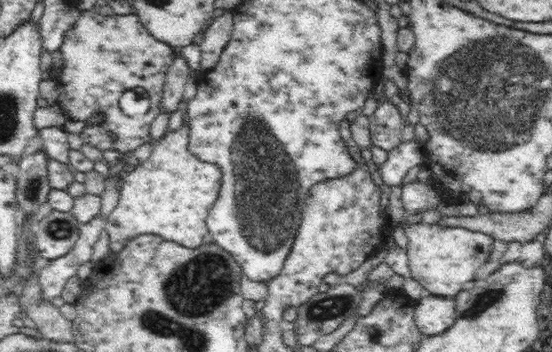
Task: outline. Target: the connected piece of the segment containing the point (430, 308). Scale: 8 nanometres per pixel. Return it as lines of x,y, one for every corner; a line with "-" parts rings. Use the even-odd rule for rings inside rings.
444,296
422,297
415,302
413,317
422,335
440,336
456,322
455,300

